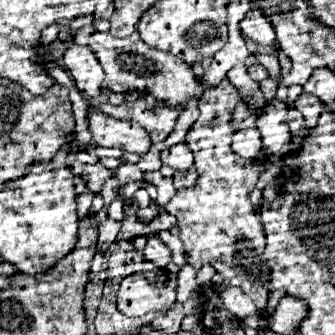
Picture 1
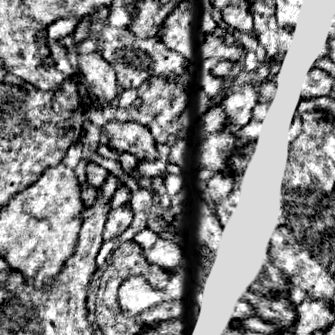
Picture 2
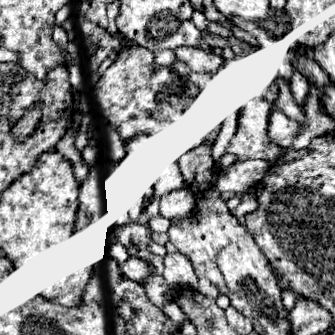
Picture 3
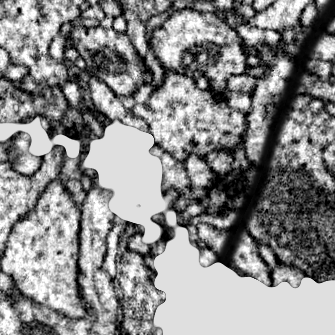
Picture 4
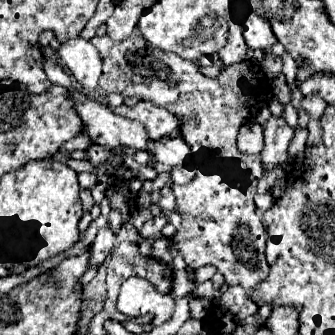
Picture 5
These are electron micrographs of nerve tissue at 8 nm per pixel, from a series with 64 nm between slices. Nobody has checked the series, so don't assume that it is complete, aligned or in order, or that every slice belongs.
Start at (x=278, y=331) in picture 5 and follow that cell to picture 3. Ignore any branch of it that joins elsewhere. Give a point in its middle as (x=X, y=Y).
(x=308, y=320)

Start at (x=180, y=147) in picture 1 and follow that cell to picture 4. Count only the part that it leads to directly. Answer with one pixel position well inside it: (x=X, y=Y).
(x=198, y=170)

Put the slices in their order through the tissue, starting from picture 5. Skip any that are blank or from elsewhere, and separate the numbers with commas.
5, 1, 2, 3, 4

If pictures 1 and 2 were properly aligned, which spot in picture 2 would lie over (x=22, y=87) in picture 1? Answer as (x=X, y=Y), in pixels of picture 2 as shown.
(x=32, y=85)

